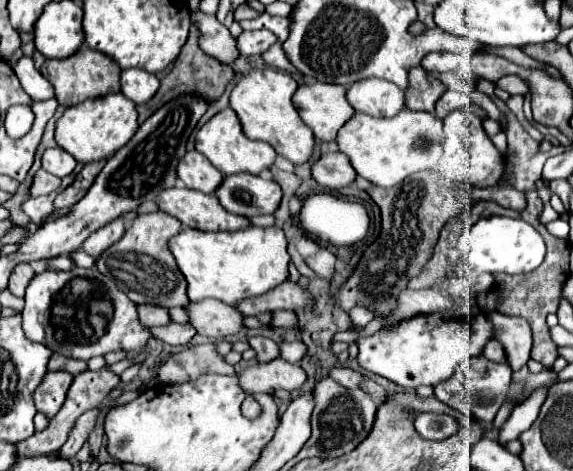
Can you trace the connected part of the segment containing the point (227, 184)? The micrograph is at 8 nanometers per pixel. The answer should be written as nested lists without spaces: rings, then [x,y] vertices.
[[[244,172],[226,176],[216,196],[228,212],[252,218],[274,214],[282,202],[282,188],[272,178]]]

